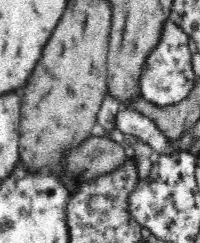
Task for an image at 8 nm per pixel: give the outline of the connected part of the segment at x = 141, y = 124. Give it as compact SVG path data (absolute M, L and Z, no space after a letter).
M119 109L115 115L113 125L126 137L137 136L139 140L146 141L151 145L155 155L169 155L169 138L161 134L157 124L150 117L136 112L133 109Z

